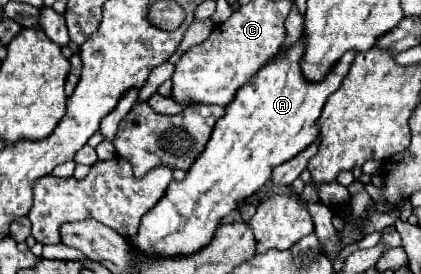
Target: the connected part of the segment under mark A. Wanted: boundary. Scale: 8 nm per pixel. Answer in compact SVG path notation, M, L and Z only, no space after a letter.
M304 38L298 40L292 48L288 48L284 56L278 56L270 64L260 68L256 78L252 78L248 86L238 90L234 102L226 106L226 116L216 122L204 152L188 168L184 180L172 180L164 198L150 212L142 216L138 232L132 238L128 238L134 252L140 252L142 256L168 256L168 258L192 256L200 252L204 246L212 242L214 232L220 226L222 218L228 216L240 202L244 202L254 192L258 192L270 180L274 166L288 162L290 158L294 158L298 152L302 152L306 146L310 146L316 140L316 136L320 134L318 118L322 106L326 98L332 92L336 92L338 86L342 84L356 52L346 52L322 82L308 82L302 76L300 54L304 54Z

